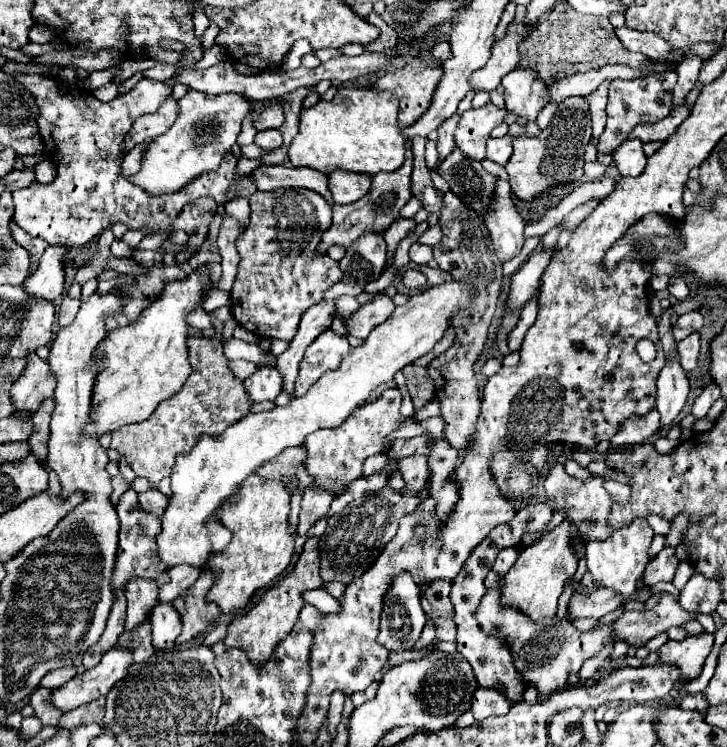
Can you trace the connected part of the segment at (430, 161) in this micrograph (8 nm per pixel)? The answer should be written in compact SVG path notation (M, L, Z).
M427 141L427 167L431 171L437 169L437 163L439 163L439 153L437 153L437 143L435 141Z

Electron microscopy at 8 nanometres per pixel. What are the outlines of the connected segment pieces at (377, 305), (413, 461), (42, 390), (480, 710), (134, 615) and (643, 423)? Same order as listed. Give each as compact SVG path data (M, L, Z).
M379 293L373 297L373 301L361 305L355 313L351 313L349 319L343 321L343 325L347 327L349 335L357 339L367 339L371 329L387 321L387 317L391 317L393 311L395 311L393 299Z
M411 455L399 461L399 473L405 481L405 487L399 491L403 497L413 497L427 483L427 457Z
M33 353L33 357L29 357L29 365L23 377L19 377L11 387L11 401L15 405L13 417L33 417L41 403L51 397L51 389L55 389L55 377L51 377L49 365Z
M479 687L475 691L475 695L473 695L471 711L475 715L475 721L483 721L489 715L503 715L503 713L507 713L509 711L509 703L495 689Z
M143 577L131 579L125 587L125 595L127 595L125 629L135 629L135 625L139 625L157 605L157 583Z
M651 409L647 415L637 417L635 421L625 421L619 429L619 433L611 439L613 447L625 447L625 445L639 445L651 435L659 431L659 413L657 409Z

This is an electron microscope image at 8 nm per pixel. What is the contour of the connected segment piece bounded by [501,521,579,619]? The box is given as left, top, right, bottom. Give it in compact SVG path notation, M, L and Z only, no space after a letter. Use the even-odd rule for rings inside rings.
M563 521L519 553L515 565L505 575L505 587L501 589L503 603L523 609L531 619L555 615L559 595L563 593L563 583L577 571L577 563L579 559L571 539L571 521Z

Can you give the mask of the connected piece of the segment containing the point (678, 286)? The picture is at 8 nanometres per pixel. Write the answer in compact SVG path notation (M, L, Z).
M671 277L671 279L669 279L669 293L671 293L675 299L679 299L679 301L687 299L687 297L689 297L687 281L685 281L685 279L679 279L679 277Z

